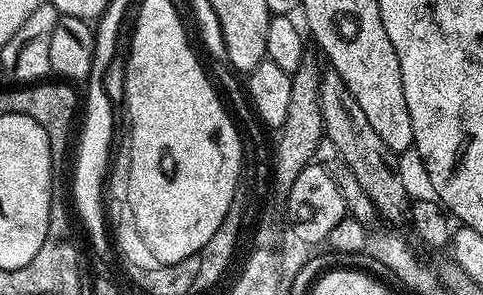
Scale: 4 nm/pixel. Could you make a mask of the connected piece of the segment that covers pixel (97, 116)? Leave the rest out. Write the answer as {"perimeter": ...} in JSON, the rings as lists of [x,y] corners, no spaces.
{"perimeter":[[[95,79],[90,82],[89,90],[91,90],[91,110],[86,113],[85,121],[79,131],[71,191],[77,211],[75,215],[77,219],[78,217],[81,219],[89,235],[89,245],[97,245],[99,253],[103,253],[105,241],[103,241],[103,229],[101,229],[101,217],[99,217],[99,181],[101,181],[103,165],[110,163],[111,153],[108,144],[111,143],[115,107],[108,99],[103,79]]]}

